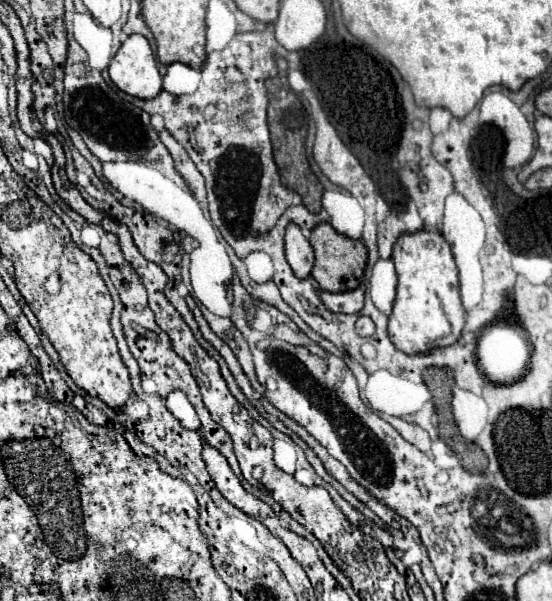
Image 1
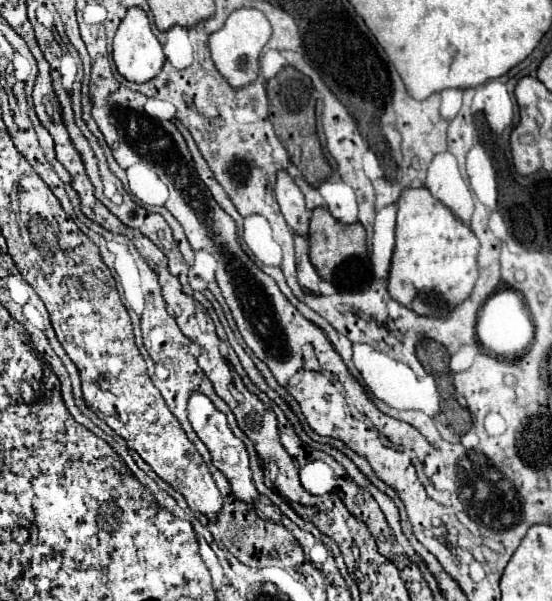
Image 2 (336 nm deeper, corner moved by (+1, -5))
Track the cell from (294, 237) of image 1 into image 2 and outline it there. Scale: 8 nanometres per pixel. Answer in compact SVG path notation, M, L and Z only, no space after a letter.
M279 171L277 185L275 185L275 197L281 207L281 215L285 217L293 235L307 237L311 213L305 207L305 199L303 199L301 189L293 183L293 177L285 171Z

